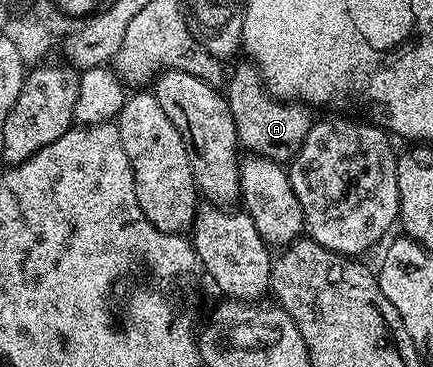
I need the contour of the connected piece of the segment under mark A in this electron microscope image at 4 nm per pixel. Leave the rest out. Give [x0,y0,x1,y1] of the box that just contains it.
[225,64,313,163]

